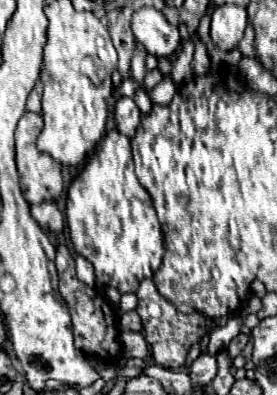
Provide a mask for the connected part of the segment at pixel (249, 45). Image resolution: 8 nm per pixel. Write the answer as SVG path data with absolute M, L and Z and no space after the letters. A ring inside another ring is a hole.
M248 24L248 28L246 28L246 32L244 32L244 38L240 40L240 52L244 54L244 56L248 56L248 58L254 58L254 60L258 60L256 58L256 50L254 50L254 30L252 30L252 26Z

